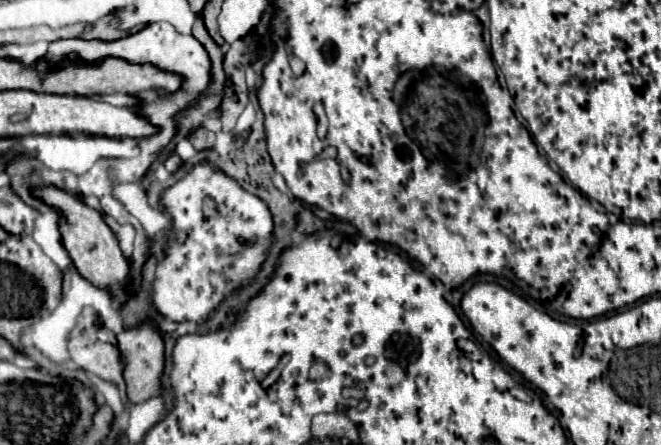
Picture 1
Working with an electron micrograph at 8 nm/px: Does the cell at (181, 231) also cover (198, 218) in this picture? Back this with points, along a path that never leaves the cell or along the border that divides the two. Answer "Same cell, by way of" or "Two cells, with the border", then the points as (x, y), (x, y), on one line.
Same cell, by way of (187, 221)

